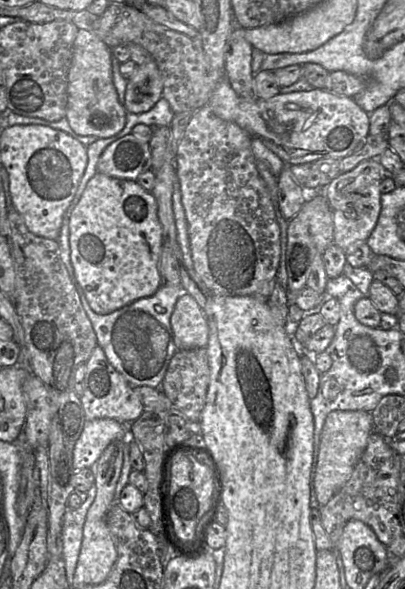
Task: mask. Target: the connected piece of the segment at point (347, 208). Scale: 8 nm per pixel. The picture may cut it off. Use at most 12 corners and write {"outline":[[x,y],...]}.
{"outline":[[377,159],[324,189],[334,241],[366,241],[381,210]]}

